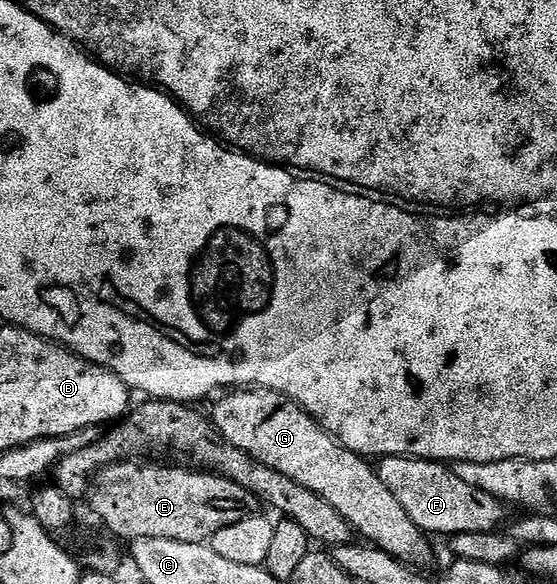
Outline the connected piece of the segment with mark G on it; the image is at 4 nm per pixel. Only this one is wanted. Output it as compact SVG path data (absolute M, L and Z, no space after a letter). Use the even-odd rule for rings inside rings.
M234 388L218 400L212 421L228 444L248 452L257 462L284 472L284 476L296 480L296 484L304 484L304 488L328 500L328 504L348 520L351 531L358 533L359 530L369 545L388 552L408 566L429 567L426 565L430 562L431 539L414 523L412 516L404 512L400 500L388 492L377 469L363 455L352 452L331 436L298 403L280 392L261 388Z

